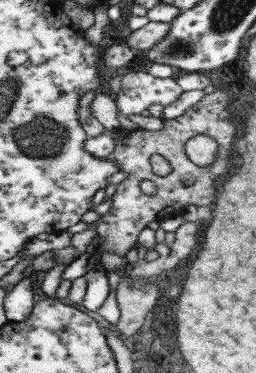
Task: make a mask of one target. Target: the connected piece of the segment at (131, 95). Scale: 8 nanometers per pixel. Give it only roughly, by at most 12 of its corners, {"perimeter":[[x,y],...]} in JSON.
{"perimeter":[[124,73],[116,99],[126,115],[170,106],[183,93],[174,78]]}

